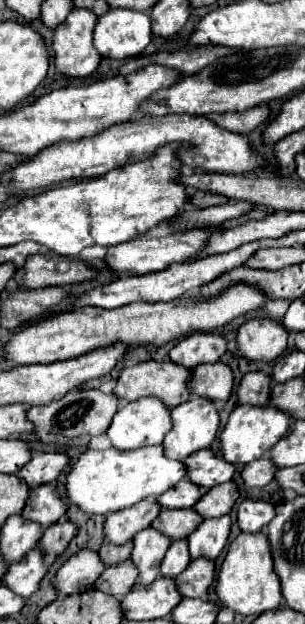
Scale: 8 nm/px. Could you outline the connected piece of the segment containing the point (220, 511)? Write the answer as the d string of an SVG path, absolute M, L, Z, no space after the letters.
M225 482L207 490L193 508L201 518L219 518L233 508L237 498L239 498L237 486L233 482Z

